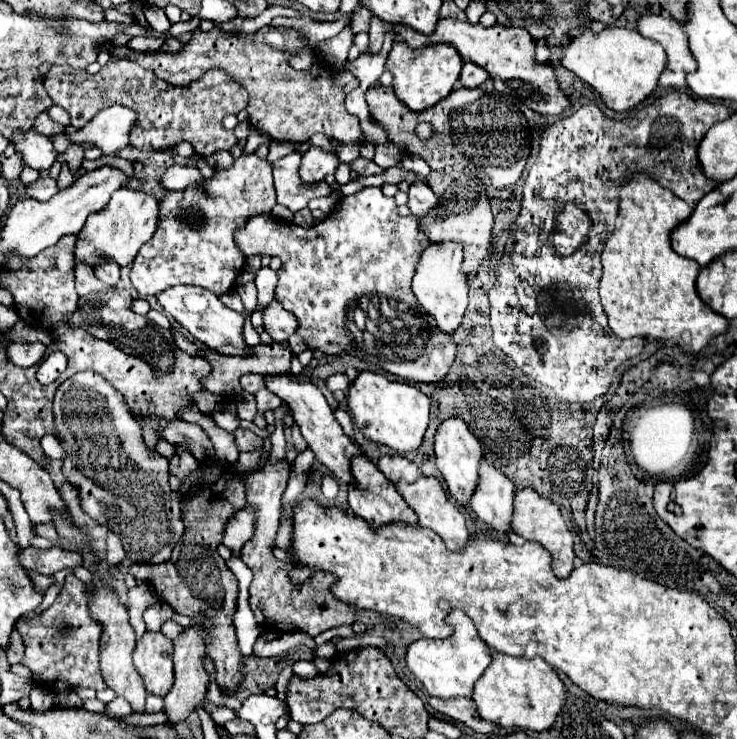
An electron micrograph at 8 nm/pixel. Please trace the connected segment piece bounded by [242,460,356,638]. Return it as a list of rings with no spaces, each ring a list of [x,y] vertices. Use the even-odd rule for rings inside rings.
[[[286,460],[274,466],[266,466],[264,472],[256,472],[254,476],[248,476],[246,480],[246,506],[254,508],[254,514],[256,514],[254,534],[242,546],[242,560],[254,572],[254,580],[250,584],[250,608],[256,616],[256,622],[264,630],[278,630],[278,632],[302,630],[314,638],[328,628],[352,624],[356,608],[340,602],[332,594],[332,586],[336,584],[336,574],[318,570],[302,584],[294,584],[290,578],[290,572],[294,570],[294,566],[274,558],[272,548],[274,548],[278,526],[280,526],[280,498],[286,490],[286,482],[288,482]]]

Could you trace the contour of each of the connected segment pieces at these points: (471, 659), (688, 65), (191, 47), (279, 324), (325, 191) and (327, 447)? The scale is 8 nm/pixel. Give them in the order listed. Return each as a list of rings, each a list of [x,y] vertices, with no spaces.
[[[452,612],[448,616],[448,624],[454,626],[454,636],[448,640],[416,640],[406,650],[406,664],[410,672],[426,686],[430,696],[438,698],[470,698],[474,692],[474,684],[482,676],[482,672],[492,662],[492,650],[480,640],[476,626],[460,612]]]
[[[650,14],[638,20],[638,32],[662,44],[668,54],[668,70],[660,76],[660,86],[688,88],[686,76],[696,72],[696,58],[682,26],[672,18]]]
[[[264,26],[251,34],[230,33],[220,30],[220,28],[214,28],[210,32],[196,30],[194,38],[190,42],[186,42],[186,46],[180,54],[156,54],[154,56],[154,54],[142,54],[142,52],[130,52],[128,48],[114,48],[112,54],[128,56],[130,60],[140,62],[140,66],[144,66],[146,70],[152,70],[158,78],[162,78],[174,86],[186,86],[188,82],[194,82],[212,66],[224,68],[226,74],[236,78],[236,82],[240,82],[250,94],[250,100],[246,106],[246,112],[250,114],[250,124],[256,130],[270,134],[278,142],[284,140],[284,142],[292,142],[292,144],[304,144],[312,138],[314,132],[322,132],[340,144],[362,144],[364,130],[360,128],[358,116],[348,114],[348,110],[344,106],[344,100],[346,100],[344,86],[334,82],[332,70],[328,66],[320,64],[318,60],[308,70],[294,70],[290,66],[290,55],[294,51],[294,42],[298,42],[296,46],[300,46],[300,42],[302,42],[302,46],[306,46],[306,42],[303,42],[303,36],[299,32],[283,27]]]
[[[276,298],[262,310],[262,318],[264,330],[276,342],[286,342],[296,332],[296,318],[292,318],[292,314],[288,314]]]
[[[292,152],[272,164],[278,204],[292,208],[292,212],[306,208],[312,198],[328,196],[332,192],[326,182],[320,182],[316,186],[306,186],[302,182],[298,173],[301,158],[298,152]]]
[[[286,376],[266,378],[264,384],[270,392],[274,392],[278,398],[282,398],[292,408],[292,416],[298,422],[302,436],[308,442],[308,448],[316,454],[316,460],[322,462],[332,472],[332,476],[336,476],[338,480],[342,480],[346,484],[354,484],[350,462],[352,462],[352,458],[360,456],[362,450],[358,444],[352,442],[352,438],[348,438],[342,432],[342,426],[338,424],[332,408],[328,406],[328,402],[324,398],[324,394],[310,382],[296,382],[296,380],[290,380]]]

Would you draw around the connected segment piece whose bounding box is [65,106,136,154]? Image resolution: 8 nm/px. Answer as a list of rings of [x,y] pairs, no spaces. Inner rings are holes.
[[[110,106],[110,108],[104,108],[100,110],[84,128],[80,128],[75,133],[65,133],[72,143],[90,142],[92,146],[100,148],[102,154],[116,154],[118,150],[126,148],[128,146],[128,136],[130,136],[130,130],[136,122],[136,114],[124,106]]]

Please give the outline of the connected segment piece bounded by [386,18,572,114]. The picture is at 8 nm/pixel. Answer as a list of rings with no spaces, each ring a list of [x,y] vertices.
[[[440,18],[434,34],[430,34],[430,36],[420,34],[412,28],[406,28],[406,26],[388,26],[386,24],[386,30],[396,30],[398,36],[402,36],[412,48],[438,44],[438,42],[454,44],[454,48],[460,52],[460,56],[464,60],[472,60],[478,66],[484,66],[488,70],[488,74],[494,80],[496,90],[520,98],[534,112],[564,114],[566,110],[572,108],[570,96],[566,96],[564,90],[560,90],[560,86],[558,86],[556,72],[554,72],[552,64],[536,60],[536,44],[530,38],[528,30],[524,30],[524,28],[502,26],[502,24],[486,28],[482,24],[460,22],[460,20],[454,20],[454,18]]]

